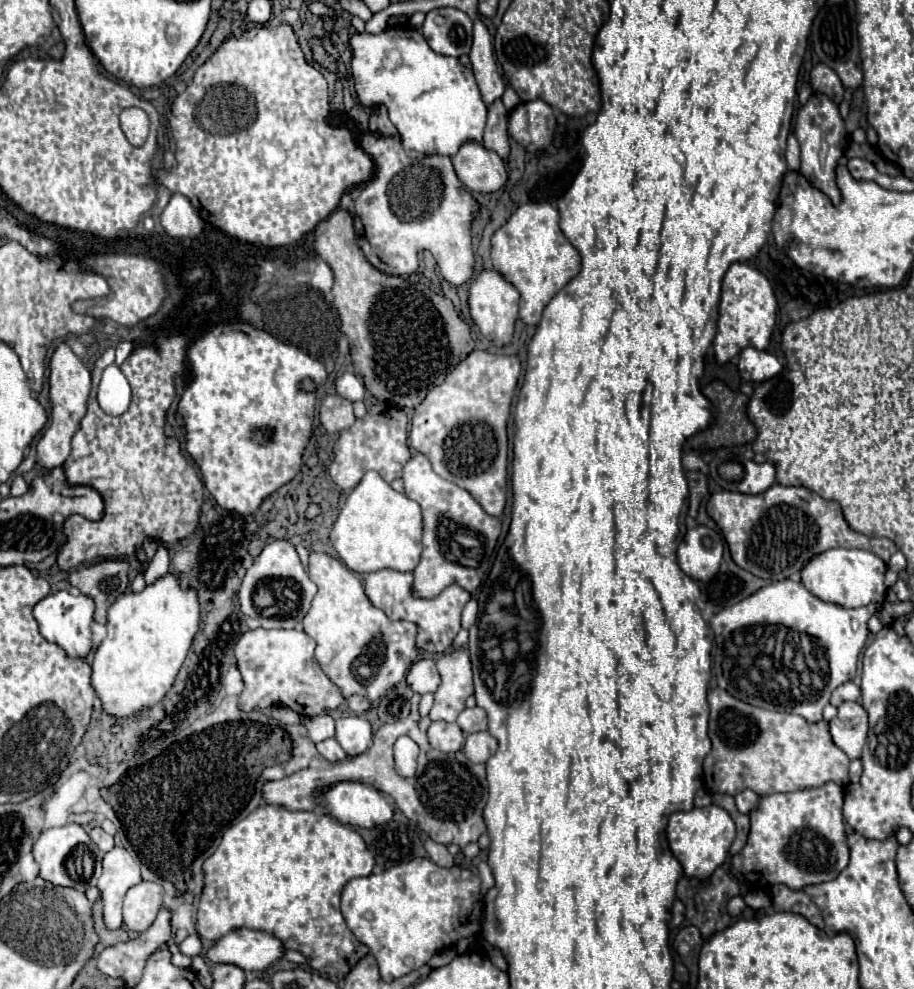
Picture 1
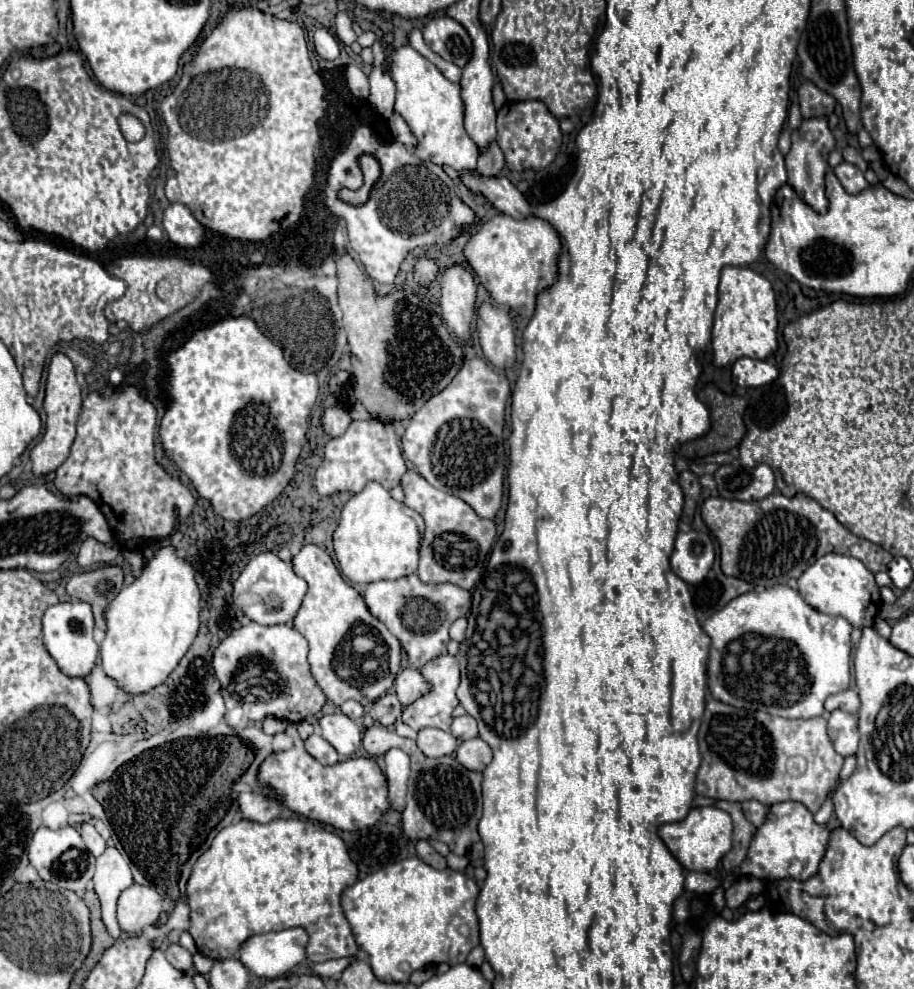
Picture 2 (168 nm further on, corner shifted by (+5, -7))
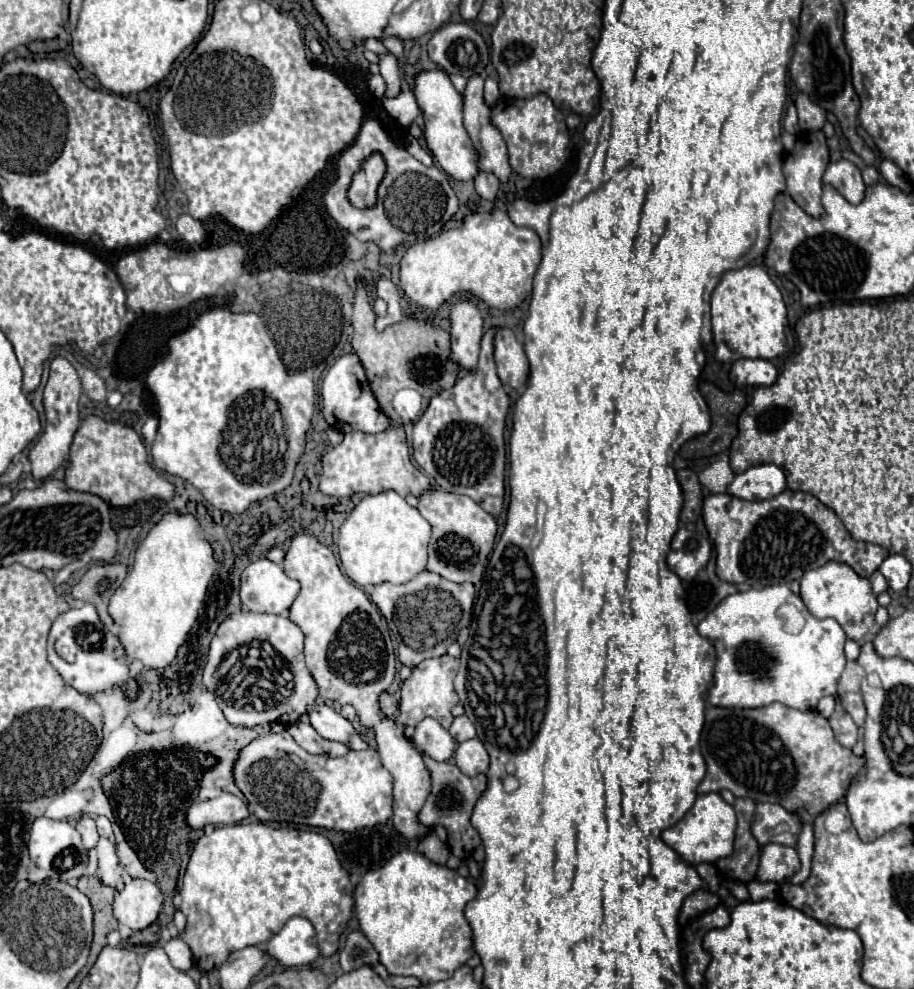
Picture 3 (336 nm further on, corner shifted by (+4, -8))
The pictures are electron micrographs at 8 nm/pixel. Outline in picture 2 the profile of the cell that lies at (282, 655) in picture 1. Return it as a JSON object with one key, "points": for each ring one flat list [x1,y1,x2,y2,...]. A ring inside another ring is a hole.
{"points":[[249,623,231,631,213,653,213,669,221,681,227,705,225,719,235,731,243,729,247,719,263,721,265,717,277,717,299,723,307,717,315,717,327,701,309,671,307,639,291,625,263,627]]}

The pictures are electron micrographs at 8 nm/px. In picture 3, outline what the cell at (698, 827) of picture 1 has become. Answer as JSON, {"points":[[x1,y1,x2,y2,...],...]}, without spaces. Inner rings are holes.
{"points":[[710,792,698,796,694,806,686,812,686,816,674,826,670,826,666,832,662,832,662,840,690,864,716,862,718,858,726,858,732,854,734,830,736,830,734,808,726,804,718,792]]}

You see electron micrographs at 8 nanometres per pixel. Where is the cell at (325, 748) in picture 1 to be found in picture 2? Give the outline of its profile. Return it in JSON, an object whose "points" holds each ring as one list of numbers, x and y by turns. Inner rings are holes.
{"points":[[319,733,311,735,307,741,305,741,305,751,309,755,313,755,319,763,325,763,325,765,333,765,339,761,339,755,337,751,333,749,331,743,327,743]]}

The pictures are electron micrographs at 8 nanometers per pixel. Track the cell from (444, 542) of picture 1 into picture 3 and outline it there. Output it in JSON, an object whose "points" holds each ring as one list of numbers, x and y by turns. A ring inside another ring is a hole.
{"points":[[442,490,426,492,420,496,418,512,432,524,432,540,428,546,428,566,426,570,440,574,450,582,472,582,480,586,484,576,488,556,496,542,496,520,486,510,482,510,474,500,460,494,450,494]]}

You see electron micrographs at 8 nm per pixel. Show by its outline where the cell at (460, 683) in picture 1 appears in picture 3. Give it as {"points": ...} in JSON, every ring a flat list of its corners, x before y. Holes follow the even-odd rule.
{"points":[[444,654,440,658,430,658,420,662,410,678,406,678,402,682,400,688,400,706,396,712,396,722,400,722,402,726,418,726,420,720,424,720,426,716,436,718,444,728,450,728,454,716,452,716,452,708,458,704,458,694,454,692,454,676,458,672,458,660]]}

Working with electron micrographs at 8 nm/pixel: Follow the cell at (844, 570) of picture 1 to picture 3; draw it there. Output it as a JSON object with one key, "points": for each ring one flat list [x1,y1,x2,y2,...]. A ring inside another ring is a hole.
{"points":[[828,562,806,572,800,580,800,598,816,618,834,618,846,632,848,640,862,642,874,628,874,612,878,608,878,602,870,588,870,582,866,578,860,578,846,564]]}

